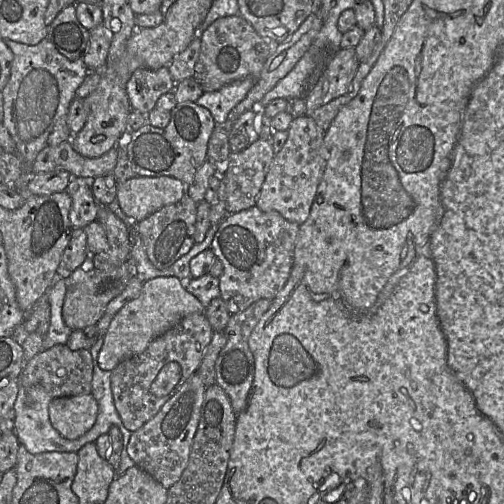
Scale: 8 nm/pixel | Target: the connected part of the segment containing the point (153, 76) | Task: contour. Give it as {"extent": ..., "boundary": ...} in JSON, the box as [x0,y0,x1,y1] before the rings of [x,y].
{"extent":[126,66,175,115],"boundary":[[[167,66],[156,70],[139,68],[127,82],[126,91],[132,109],[147,115],[156,108],[158,99],[173,91],[175,85]]]}

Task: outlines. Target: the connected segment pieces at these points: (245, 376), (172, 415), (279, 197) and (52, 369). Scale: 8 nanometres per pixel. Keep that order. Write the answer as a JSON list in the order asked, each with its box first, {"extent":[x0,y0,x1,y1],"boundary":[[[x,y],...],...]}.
[{"extent":[216,299,272,414],"boundary":[[[260,299],[251,304],[246,310],[231,315],[224,331],[226,344],[216,360],[216,383],[227,393],[237,414],[243,410],[246,404],[255,374],[254,356],[249,348],[248,340],[253,329],[268,311],[271,304],[272,300],[270,299]]]},{"extent":[127,371,206,489],"boundary":[[[199,371],[195,372],[152,419],[131,434],[127,446],[130,458],[166,489],[180,479],[188,465],[206,388]]]},{"extent":[255,116,329,225],"boundary":[[[310,116],[294,118],[287,132],[287,140],[274,156],[255,206],[263,212],[276,211],[286,220],[301,225],[310,215],[329,152],[324,143],[325,131]]]},{"extent":[19,344,93,398],"boundary":[[[57,344],[40,351],[24,365],[19,385],[41,385],[53,398],[92,393],[93,359],[89,349],[73,351],[66,344]]]}]

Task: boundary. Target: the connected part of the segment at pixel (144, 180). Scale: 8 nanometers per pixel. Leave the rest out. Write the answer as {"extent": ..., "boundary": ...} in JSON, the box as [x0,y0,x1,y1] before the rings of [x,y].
{"extent":[118,176,187,221],"boundary":[[[136,176],[118,185],[120,208],[134,221],[141,221],[164,206],[177,203],[187,186],[170,176]]]}

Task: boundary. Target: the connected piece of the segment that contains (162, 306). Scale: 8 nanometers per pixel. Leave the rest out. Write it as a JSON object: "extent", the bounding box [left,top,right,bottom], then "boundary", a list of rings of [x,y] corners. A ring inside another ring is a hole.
{"extent":[98,277,206,371],"boundary":[[[156,277],[143,282],[140,295],[126,303],[114,316],[104,343],[98,354],[99,367],[112,371],[118,364],[134,355],[142,353],[157,337],[164,334],[185,316],[193,313],[205,314],[206,308],[174,277]]]}

